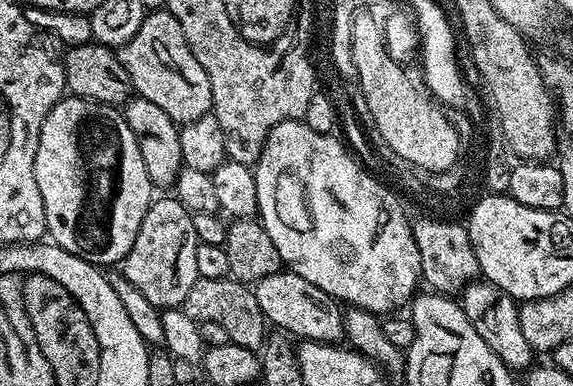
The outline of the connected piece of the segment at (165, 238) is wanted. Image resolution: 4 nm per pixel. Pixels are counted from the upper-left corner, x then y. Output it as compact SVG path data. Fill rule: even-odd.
M163 195L160 199L152 200L149 211L145 211L145 219L141 219L141 231L137 231L137 239L133 239L133 247L129 247L129 255L121 262L121 272L153 307L160 311L165 309L177 309L182 306L185 295L193 287L193 283L198 281L200 276L197 271L197 247L201 243L197 231L193 231L193 219L191 212L184 207L179 200L171 195Z

